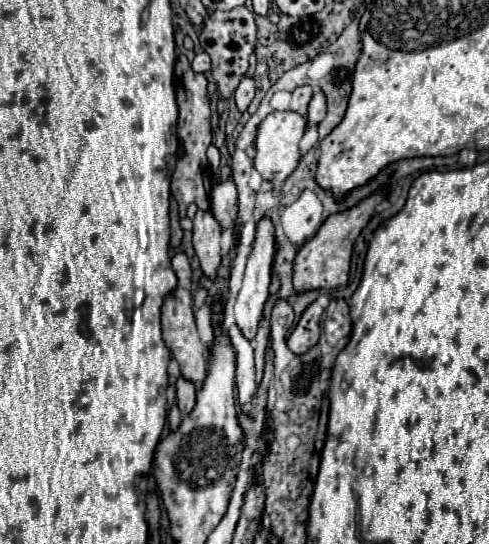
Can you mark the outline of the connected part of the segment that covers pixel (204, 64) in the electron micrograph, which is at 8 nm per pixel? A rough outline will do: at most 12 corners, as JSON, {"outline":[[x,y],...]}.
{"outline":[[206,52],[196,54],[192,60],[194,72],[210,70],[210,56]]}

